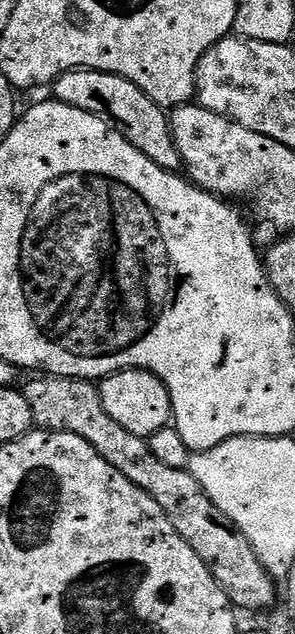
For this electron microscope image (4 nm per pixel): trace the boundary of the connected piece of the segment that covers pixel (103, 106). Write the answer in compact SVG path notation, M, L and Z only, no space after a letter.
M71 69L53 82L51 92L54 98L71 107L79 107L96 117L108 119L114 129L141 128L141 133L149 145L161 145L170 140L171 125L167 120L166 110L153 102L139 87L135 87L135 83L119 75L100 73L95 69Z

